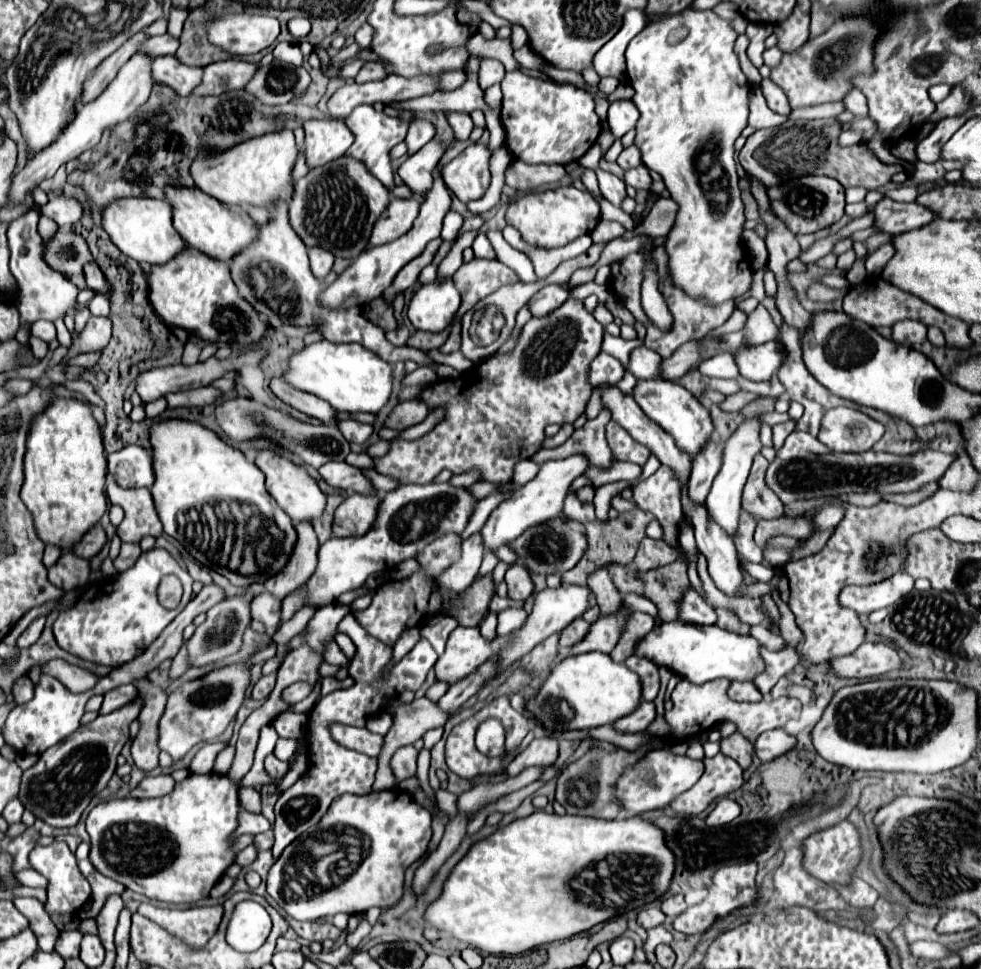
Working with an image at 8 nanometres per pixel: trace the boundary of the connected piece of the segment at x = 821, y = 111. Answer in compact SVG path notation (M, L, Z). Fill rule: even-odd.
M827 102L809 108L797 108L791 112L791 118L833 118L843 110L843 102Z

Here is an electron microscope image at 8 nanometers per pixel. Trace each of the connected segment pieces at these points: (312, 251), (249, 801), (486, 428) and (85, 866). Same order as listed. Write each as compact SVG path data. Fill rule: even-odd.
M309 248L309 260L311 260L311 270L317 278L325 278L329 270L333 268L333 256L325 248Z
M243 788L241 790L241 806L247 812L251 812L251 814L261 814L261 798L259 798L259 792L253 790L253 788Z
M567 300L561 308L545 318L531 318L523 326L521 338L511 354L491 356L477 364L477 370L469 370L461 378L457 376L453 380L439 380L435 388L425 390L419 398L423 398L431 410L445 404L445 420L419 440L409 440L407 444L393 440L393 448L385 456L381 456L379 460L373 458L373 468L379 474L395 478L401 486L429 484L443 468L451 470L453 474L461 474L469 468L479 468L483 472L483 480L509 482L515 462L531 458L541 448L541 442L545 438L543 430L547 424L575 422L577 416L585 412L585 404L591 396L587 370L589 362L601 352L601 338L603 326L585 310L583 302L579 300Z
M89 858L79 860L77 866L79 866L81 874L89 880L91 890L93 890L93 900L91 900L89 906L83 908L81 918L95 918L95 916L99 914L99 910L101 910L105 898L107 898L109 894L123 894L125 886L119 884L119 882L115 882L115 880L111 880L111 878L107 878L107 876L103 876L103 874L91 864Z

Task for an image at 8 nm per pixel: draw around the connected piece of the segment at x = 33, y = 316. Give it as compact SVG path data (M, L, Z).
M33 208L27 214L23 214L21 218L13 220L9 224L7 230L7 238L9 238L9 248L11 248L11 262L9 268L17 280L19 286L19 294L17 294L17 310L21 314L21 328L17 332L17 340L21 344L29 342L29 328L35 320L57 320L57 318L65 318L67 314L75 314L81 310L81 304L77 302L77 286L71 284L67 278L63 278L63 274L51 270L45 260L43 260L43 250L41 250L41 236L38 232L39 212Z

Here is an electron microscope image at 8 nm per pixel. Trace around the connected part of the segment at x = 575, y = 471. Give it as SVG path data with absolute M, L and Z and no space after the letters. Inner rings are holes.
M569 456L565 460L549 460L541 464L541 470L537 472L537 476L533 480L529 480L527 484L519 486L515 490L515 494L505 500L503 504L499 504L491 516L487 518L485 526L481 528L481 538L483 538L483 550L485 552L495 552L501 546L507 546L509 542L517 540L527 528L533 528L535 524L543 524L551 518L555 518L557 514L561 514L563 508L563 500L569 492L569 484L583 474L583 470L587 468L587 458L583 456Z

